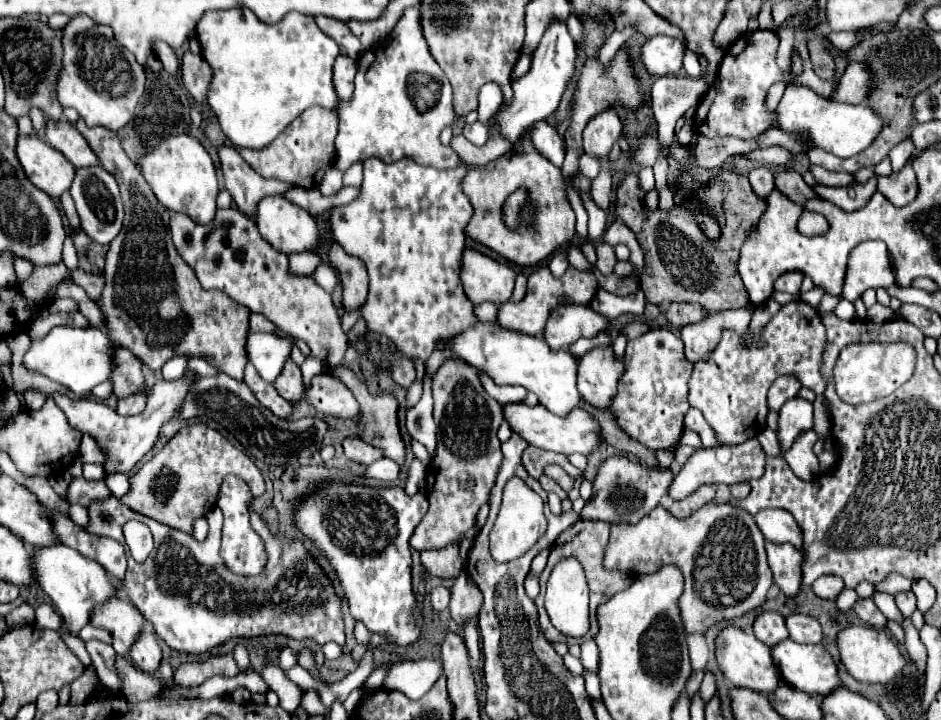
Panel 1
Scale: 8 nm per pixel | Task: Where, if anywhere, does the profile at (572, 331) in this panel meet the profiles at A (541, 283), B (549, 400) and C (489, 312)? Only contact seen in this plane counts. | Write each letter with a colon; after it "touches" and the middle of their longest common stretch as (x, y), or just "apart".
A: touches (558, 307)
B: touches (551, 346)
C: apart

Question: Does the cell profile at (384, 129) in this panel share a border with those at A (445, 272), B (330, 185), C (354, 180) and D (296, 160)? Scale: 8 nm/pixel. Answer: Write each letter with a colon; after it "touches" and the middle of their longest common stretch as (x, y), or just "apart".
A: touches (414, 159)
B: touches (338, 169)
C: touches (352, 165)
D: touches (336, 136)

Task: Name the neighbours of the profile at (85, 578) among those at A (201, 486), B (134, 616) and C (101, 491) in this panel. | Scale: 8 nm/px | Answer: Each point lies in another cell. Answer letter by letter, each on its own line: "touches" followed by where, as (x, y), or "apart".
A: apart
B: touches (100, 605)
C: apart

